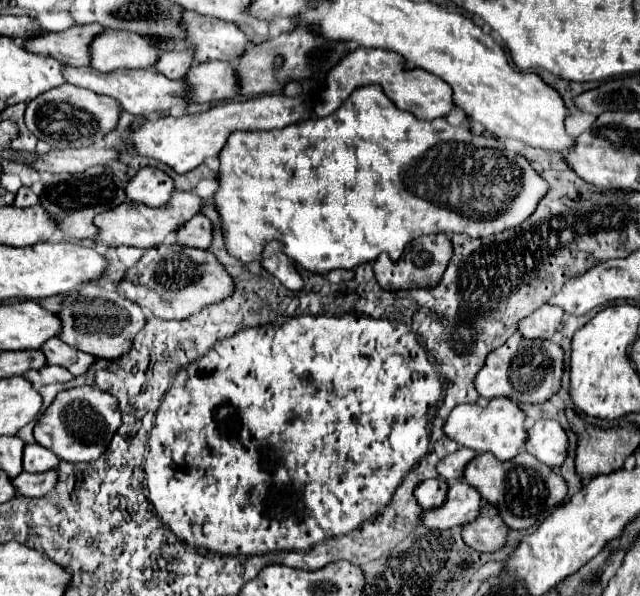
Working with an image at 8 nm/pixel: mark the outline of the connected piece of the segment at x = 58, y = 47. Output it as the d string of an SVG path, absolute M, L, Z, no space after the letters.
M97 23L93 25L75 25L65 31L43 33L25 41L25 49L39 55L49 55L59 59L63 65L71 67L87 67L89 59L89 43L95 33L103 31Z

